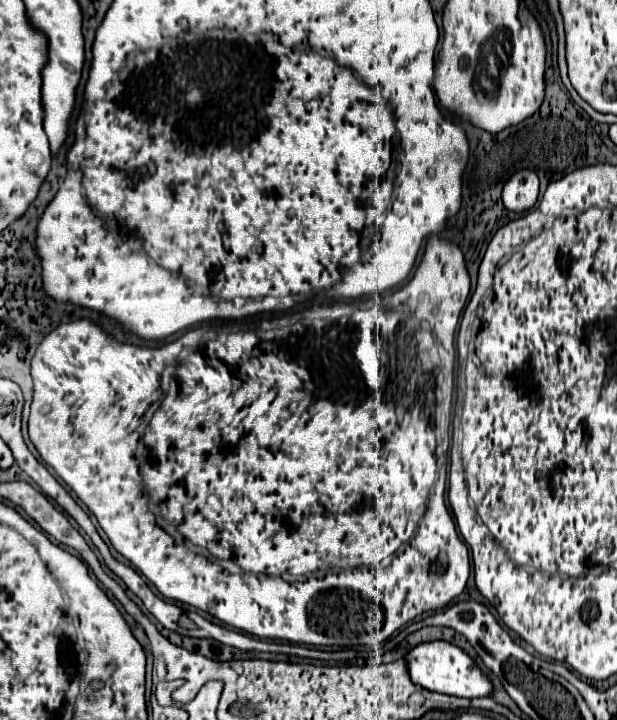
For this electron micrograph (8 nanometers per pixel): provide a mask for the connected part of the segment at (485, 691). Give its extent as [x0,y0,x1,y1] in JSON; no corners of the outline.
[405,640,491,698]

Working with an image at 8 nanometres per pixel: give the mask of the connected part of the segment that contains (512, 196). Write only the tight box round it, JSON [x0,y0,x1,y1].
[501,168,539,212]

